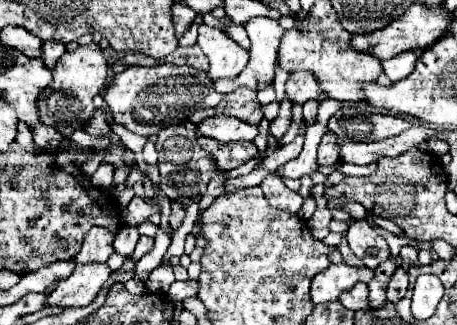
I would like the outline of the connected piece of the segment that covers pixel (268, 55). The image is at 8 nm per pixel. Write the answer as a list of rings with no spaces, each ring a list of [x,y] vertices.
[[[252,18],[244,28],[252,42],[250,62],[234,80],[216,80],[218,92],[228,94],[242,87],[260,92],[274,84],[274,66],[284,28],[280,28],[278,20],[272,18]]]

